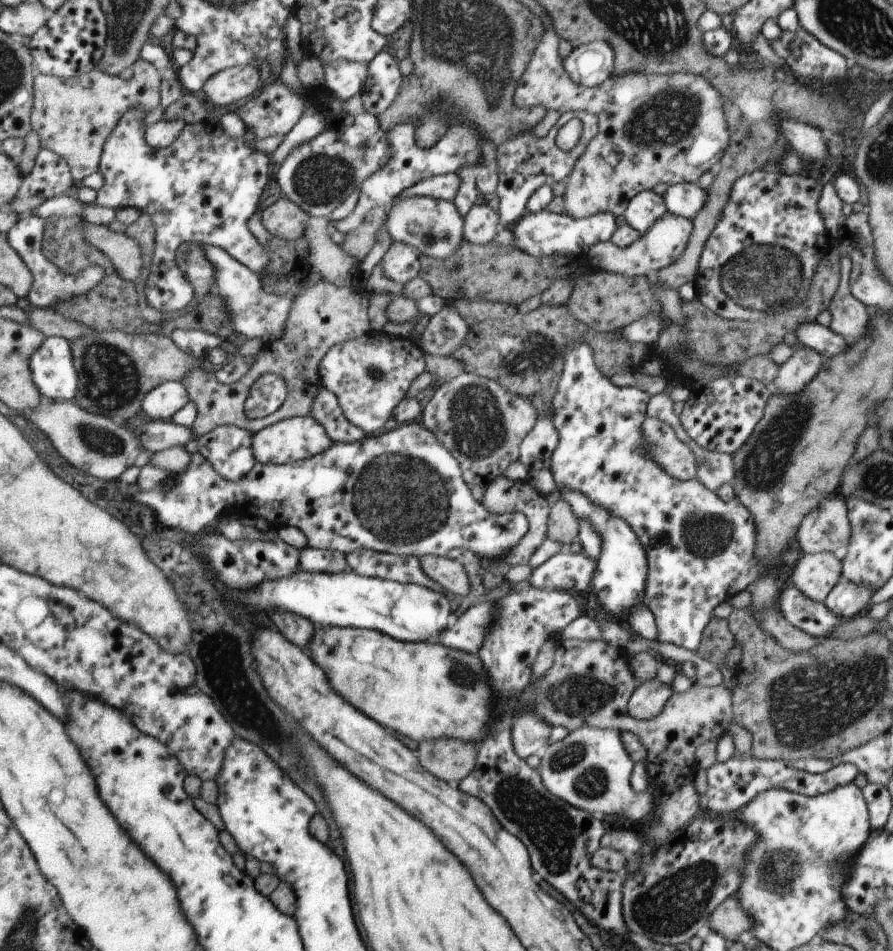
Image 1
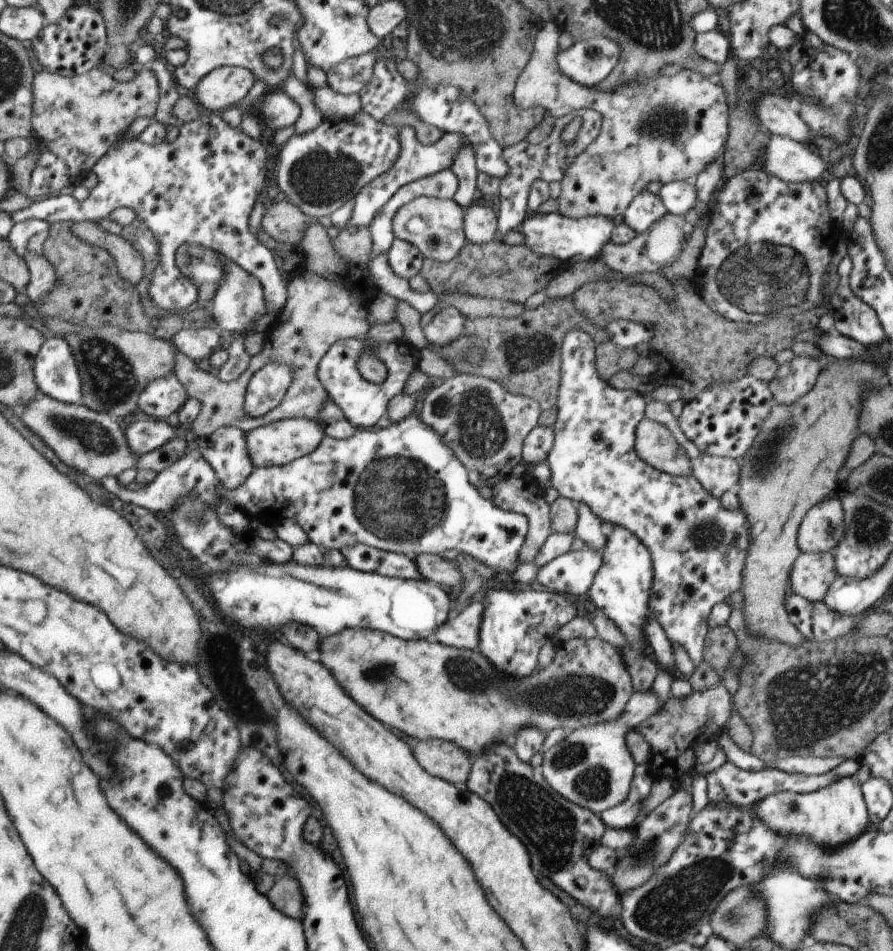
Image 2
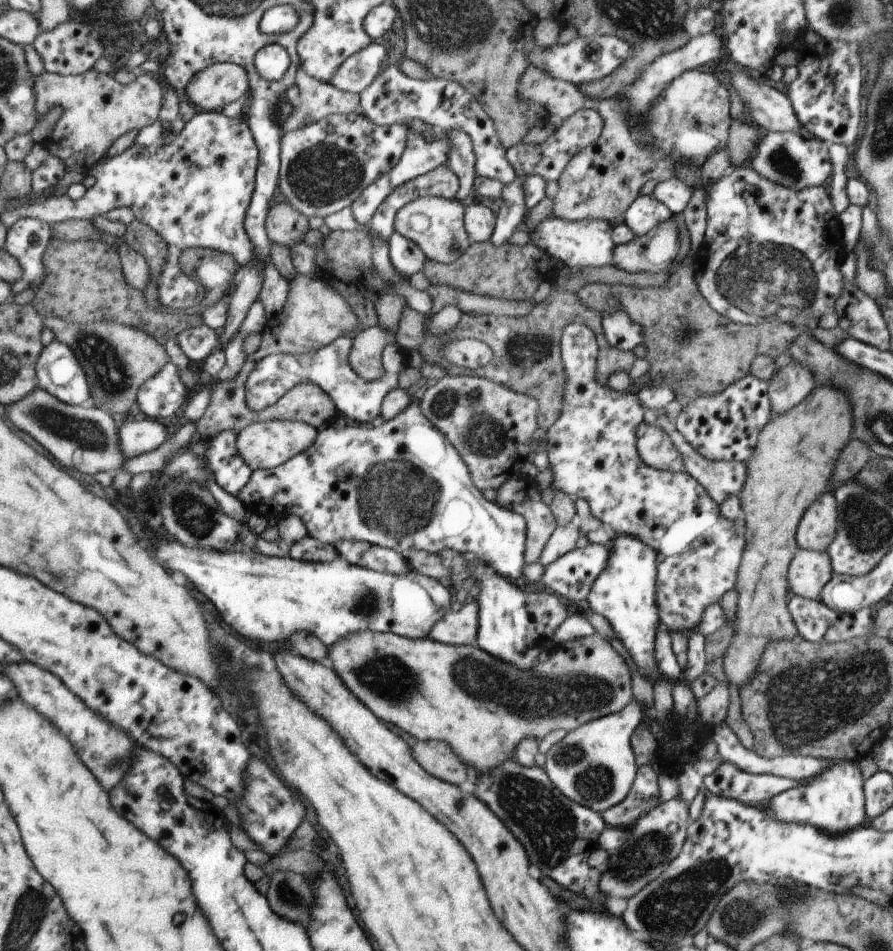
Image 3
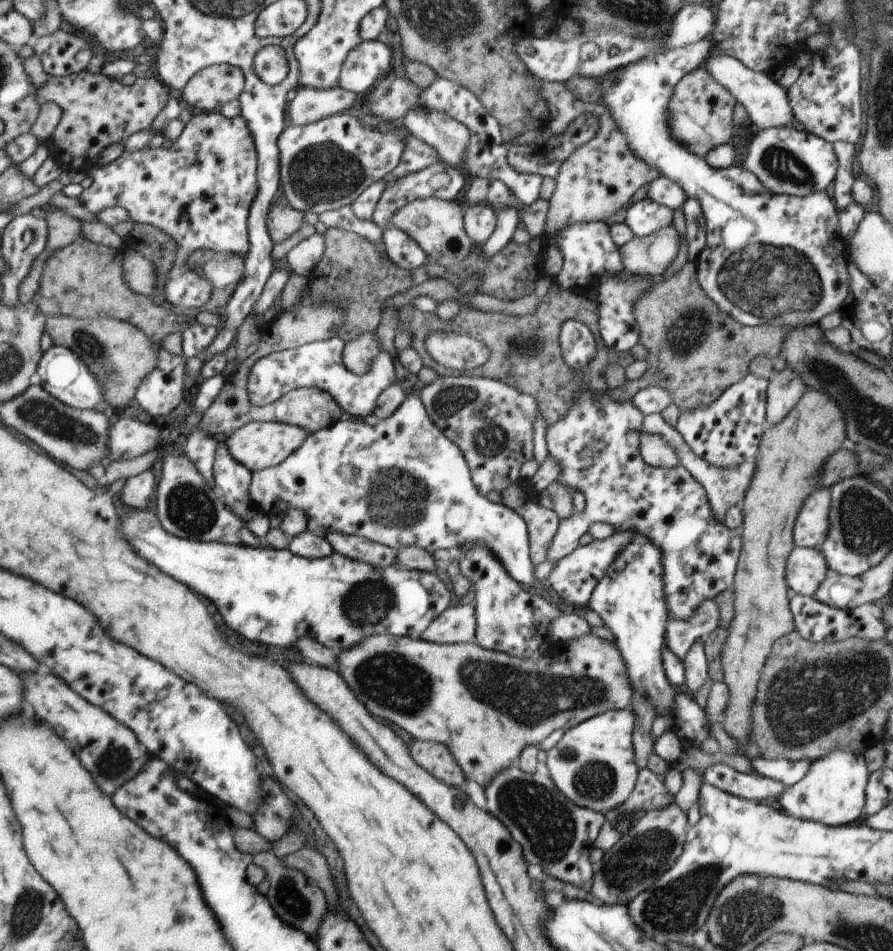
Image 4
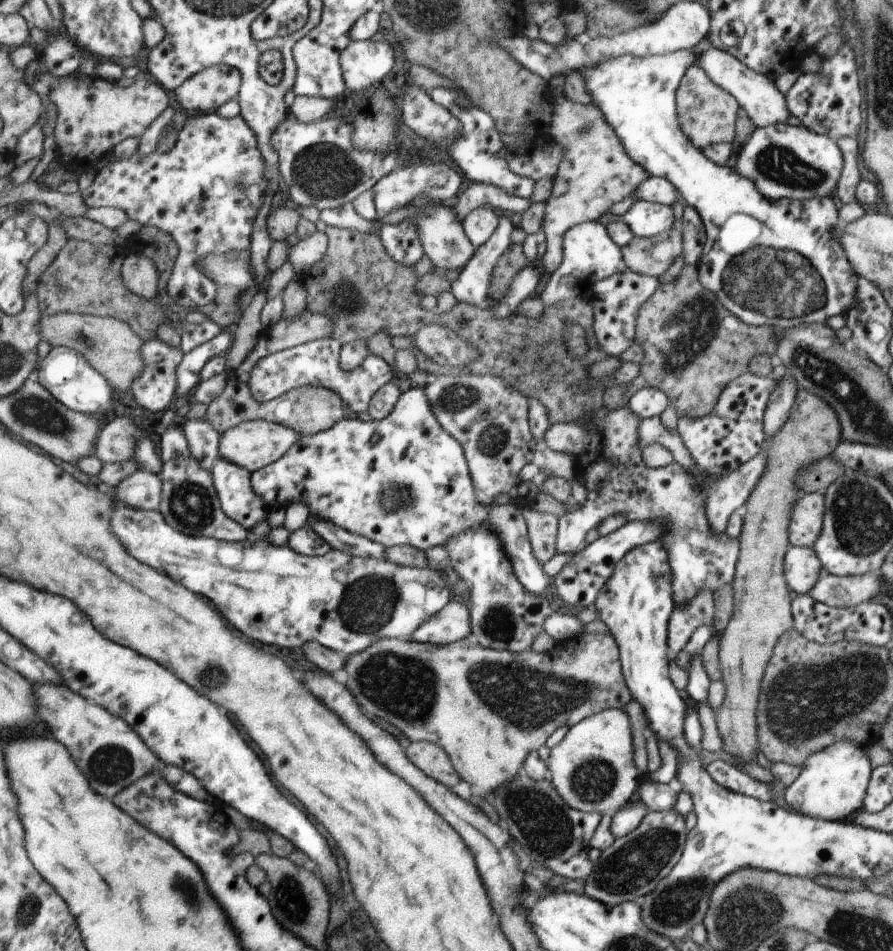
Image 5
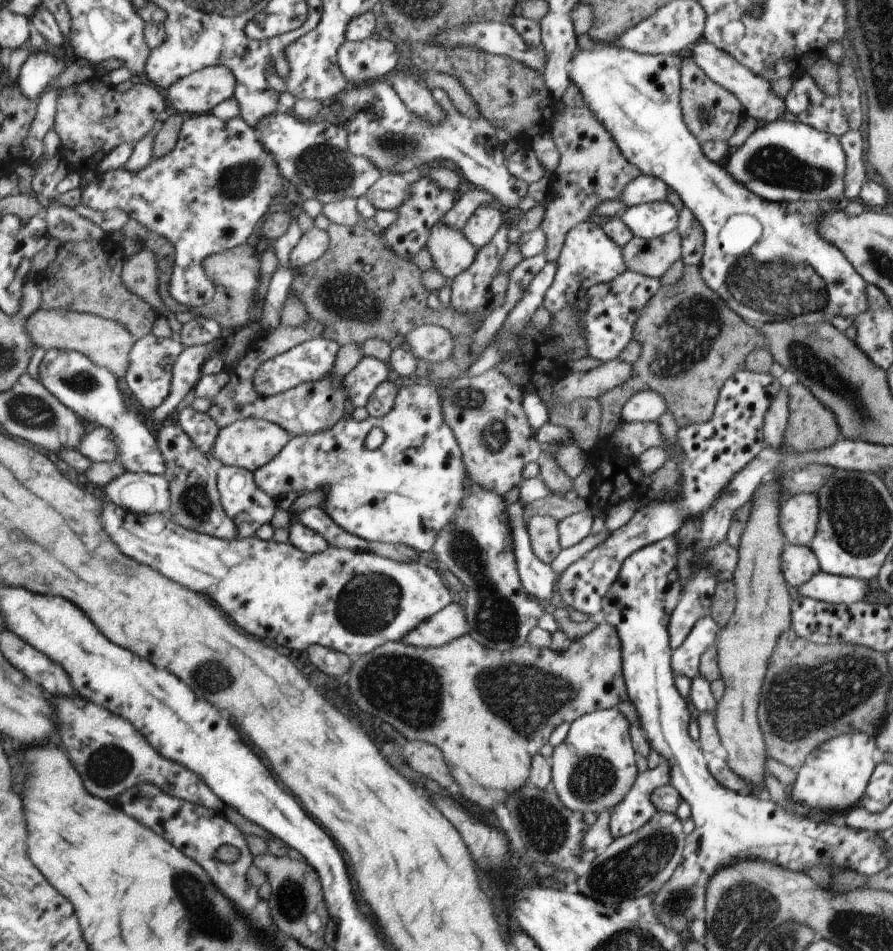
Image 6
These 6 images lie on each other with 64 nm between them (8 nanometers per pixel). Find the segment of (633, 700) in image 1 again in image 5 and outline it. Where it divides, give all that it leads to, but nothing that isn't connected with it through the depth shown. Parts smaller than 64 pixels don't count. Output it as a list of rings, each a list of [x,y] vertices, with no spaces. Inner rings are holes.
[[[607,709],[580,720],[549,749],[548,779],[571,808],[600,815],[614,815],[630,800],[639,781],[634,764],[633,731],[622,709]]]

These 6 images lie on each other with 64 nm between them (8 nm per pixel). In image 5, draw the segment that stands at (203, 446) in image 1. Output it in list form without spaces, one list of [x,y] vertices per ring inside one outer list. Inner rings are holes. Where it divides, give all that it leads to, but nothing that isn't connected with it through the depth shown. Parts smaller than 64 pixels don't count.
[[[220,456],[211,473],[222,507],[232,519],[252,532],[260,520],[268,518],[269,509],[253,488],[250,470]]]

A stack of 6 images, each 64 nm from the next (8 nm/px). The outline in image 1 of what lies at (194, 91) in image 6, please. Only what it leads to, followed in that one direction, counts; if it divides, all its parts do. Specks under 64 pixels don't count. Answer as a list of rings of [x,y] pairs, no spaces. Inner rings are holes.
[[[237,65],[212,76],[203,92],[207,102],[214,106],[233,106],[263,87],[261,74],[255,65]]]

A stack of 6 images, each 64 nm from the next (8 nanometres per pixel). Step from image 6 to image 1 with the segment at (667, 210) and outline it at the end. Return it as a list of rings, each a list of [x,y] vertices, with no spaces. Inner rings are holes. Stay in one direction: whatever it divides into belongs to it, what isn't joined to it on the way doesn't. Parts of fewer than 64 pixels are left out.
[[[644,190],[630,200],[623,218],[627,225],[644,234],[664,214],[666,205],[662,196],[652,190]]]

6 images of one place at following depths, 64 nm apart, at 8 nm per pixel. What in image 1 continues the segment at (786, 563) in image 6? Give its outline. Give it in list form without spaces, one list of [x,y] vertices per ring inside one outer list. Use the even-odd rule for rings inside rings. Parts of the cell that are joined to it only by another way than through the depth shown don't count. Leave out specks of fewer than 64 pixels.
[[[802,553],[789,576],[797,590],[811,600],[823,603],[842,578],[842,564],[837,553]]]

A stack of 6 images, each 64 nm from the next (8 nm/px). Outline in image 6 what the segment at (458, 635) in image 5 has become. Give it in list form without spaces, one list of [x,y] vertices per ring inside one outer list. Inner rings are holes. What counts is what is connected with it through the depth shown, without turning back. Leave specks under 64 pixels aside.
[[[461,600],[455,603],[451,601],[451,604],[447,604],[441,611],[419,623],[399,641],[414,647],[438,647],[467,634],[468,631],[468,622]]]

